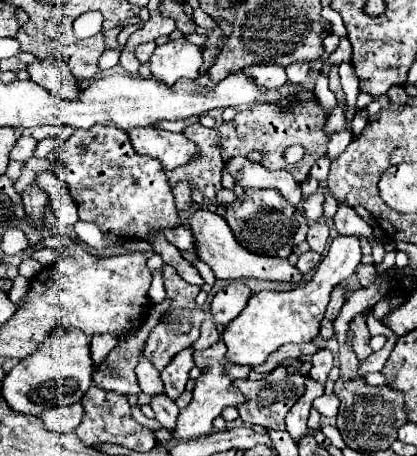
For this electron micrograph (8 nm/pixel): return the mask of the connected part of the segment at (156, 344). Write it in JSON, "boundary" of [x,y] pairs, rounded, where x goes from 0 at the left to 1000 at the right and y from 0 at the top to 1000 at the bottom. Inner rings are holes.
{"boundary":[[[420,654],[410,671],[391,684],[381,711],[362,724],[353,759],[343,768],[348,785],[391,811],[420,772],[453,763],[477,741],[477,719],[492,702],[492,684],[472,675],[463,654]]]}

